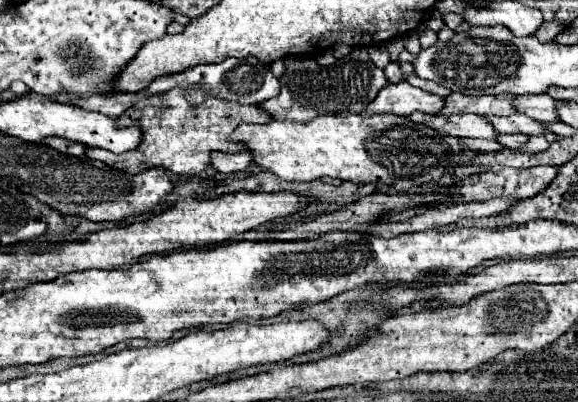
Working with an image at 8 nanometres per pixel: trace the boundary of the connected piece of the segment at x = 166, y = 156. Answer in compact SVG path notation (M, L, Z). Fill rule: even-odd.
M179 89L169 91L163 99L151 97L147 103L139 103L131 111L123 113L115 123L117 127L129 127L139 123L141 127L141 143L135 151L115 155L103 149L87 149L85 157L91 161L103 161L111 169L125 171L129 175L137 175L139 171L147 171L151 167L161 167L177 175L197 175L209 167L209 153L239 153L243 149L241 143L231 143L227 137L237 129L239 123L267 123L267 115L259 111L257 105L239 105L239 103L223 103L223 99L207 99L207 103L199 107L191 107L185 99L185 93Z

